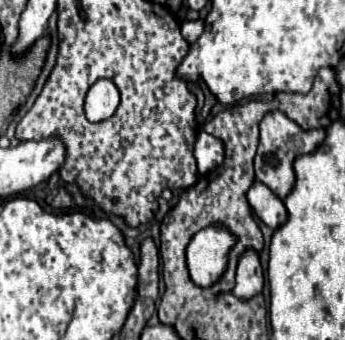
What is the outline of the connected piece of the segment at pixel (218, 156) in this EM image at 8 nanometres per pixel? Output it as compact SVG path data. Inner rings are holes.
M200 131L198 135L198 145L196 145L196 161L198 161L198 171L204 175L218 167L224 161L224 145L218 141L218 137Z

